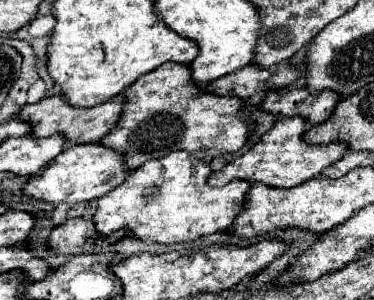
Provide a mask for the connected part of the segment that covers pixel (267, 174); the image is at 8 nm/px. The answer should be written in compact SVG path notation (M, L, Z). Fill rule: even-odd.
M281 117L273 125L271 131L267 131L261 141L257 141L247 153L239 155L235 161L227 163L217 173L211 173L209 185L219 187L233 179L245 179L245 181L259 181L269 187L293 187L299 185L311 177L317 177L323 173L325 167L337 163L349 149L343 141L331 141L327 145L311 145L303 139L307 131L307 121L303 117Z

